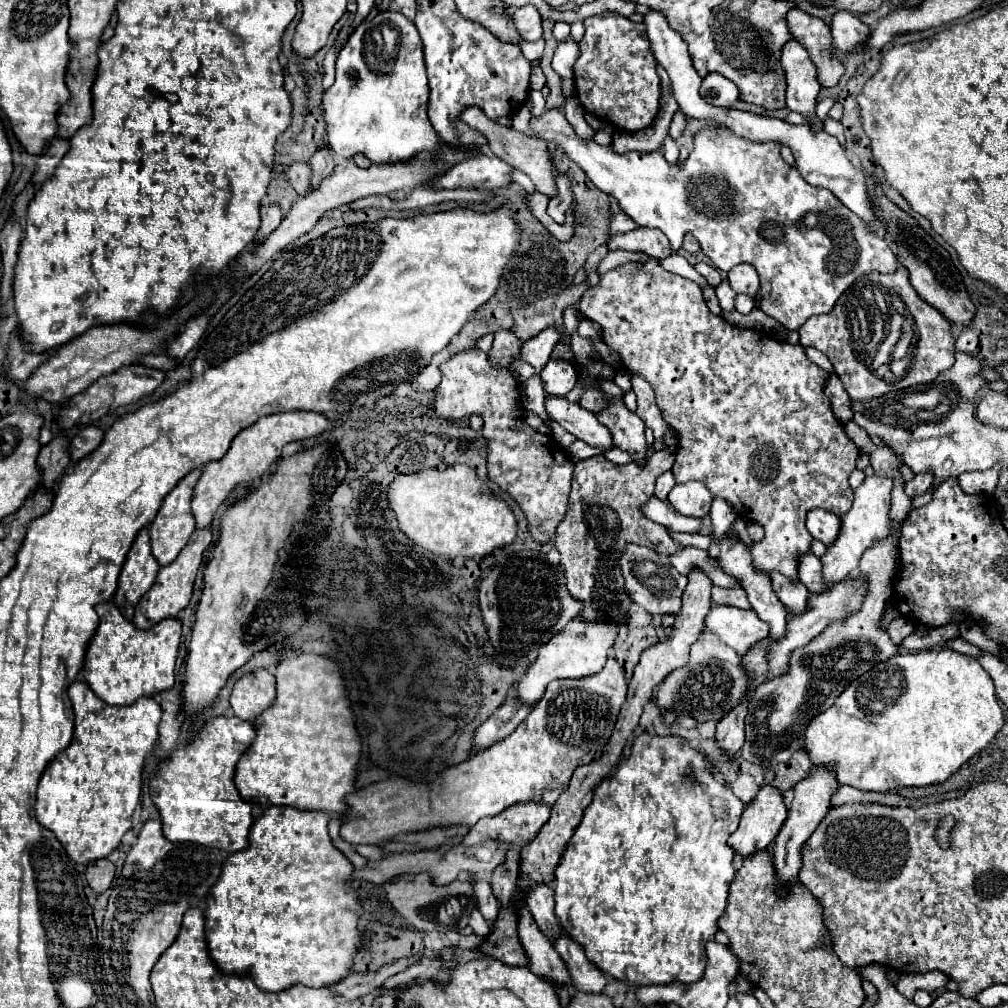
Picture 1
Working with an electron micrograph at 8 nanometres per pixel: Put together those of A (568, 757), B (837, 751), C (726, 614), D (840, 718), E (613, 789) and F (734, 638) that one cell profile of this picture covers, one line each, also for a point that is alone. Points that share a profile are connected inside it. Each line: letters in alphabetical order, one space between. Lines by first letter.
A
B D
C F
E

